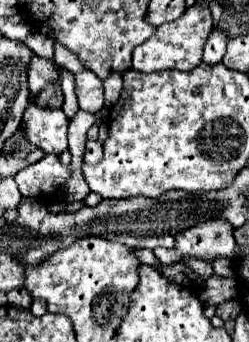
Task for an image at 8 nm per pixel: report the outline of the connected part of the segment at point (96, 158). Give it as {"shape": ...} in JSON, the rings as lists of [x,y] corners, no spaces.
{"shape":[[[88,140],[86,142],[86,154],[84,154],[84,162],[90,164],[98,164],[102,158],[102,144],[98,140]]]}

